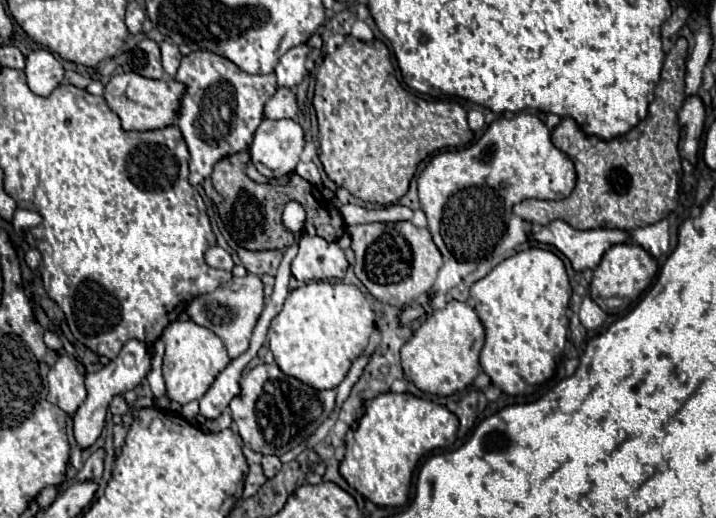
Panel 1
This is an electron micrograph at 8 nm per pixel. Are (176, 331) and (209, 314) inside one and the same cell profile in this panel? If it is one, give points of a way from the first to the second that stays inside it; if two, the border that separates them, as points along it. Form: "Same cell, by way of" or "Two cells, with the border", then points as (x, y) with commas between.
Two cells, with the border (190, 319), (195, 324), (212, 330), (223, 341), (230, 360)

